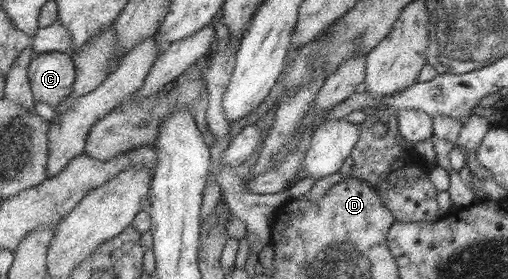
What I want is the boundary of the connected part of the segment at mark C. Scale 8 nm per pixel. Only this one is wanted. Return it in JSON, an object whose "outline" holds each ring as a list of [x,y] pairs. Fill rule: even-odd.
{"outline":[[[68,52],[34,54],[27,65],[27,78],[35,102],[55,107],[71,92],[74,64]]]}

